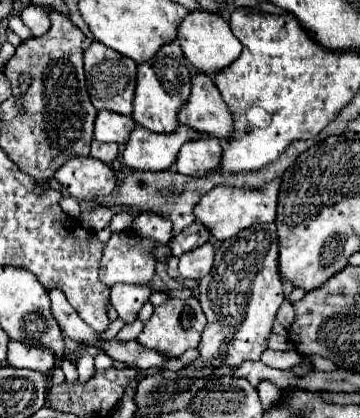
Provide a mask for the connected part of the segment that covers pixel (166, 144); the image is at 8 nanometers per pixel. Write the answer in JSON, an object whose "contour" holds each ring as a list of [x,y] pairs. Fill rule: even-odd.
{"contour":[[[179,126],[171,136],[159,136],[155,132],[147,132],[147,128],[135,128],[131,132],[129,142],[123,150],[123,162],[131,170],[143,172],[161,172],[169,170],[177,160],[179,148],[185,142],[199,140],[199,132],[187,126]]]}

